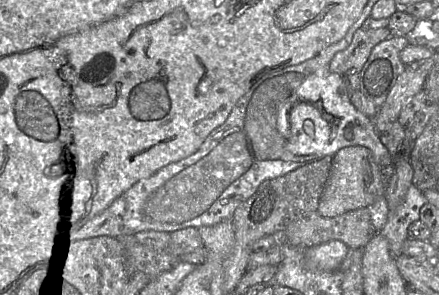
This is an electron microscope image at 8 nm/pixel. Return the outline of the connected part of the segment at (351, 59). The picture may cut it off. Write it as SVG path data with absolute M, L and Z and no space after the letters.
M387 27L379 29L359 28L349 46L337 52L330 62L330 71L341 75L350 92L358 90L359 75L372 49L388 39L391 32Z

